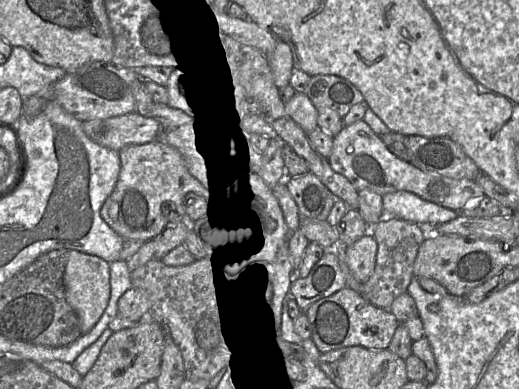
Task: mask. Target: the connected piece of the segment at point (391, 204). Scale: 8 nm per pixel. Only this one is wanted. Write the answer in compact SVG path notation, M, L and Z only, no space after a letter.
M396 191L382 197L384 215L416 223L427 229L447 223L459 215L448 208L407 192Z

